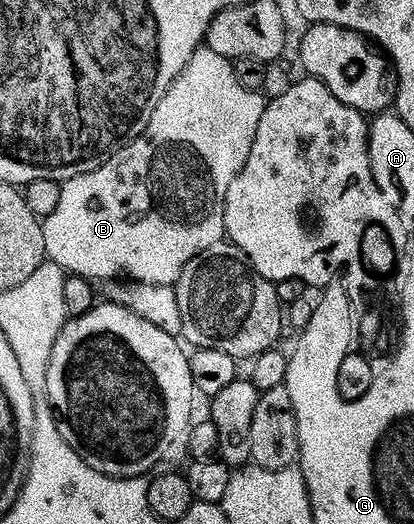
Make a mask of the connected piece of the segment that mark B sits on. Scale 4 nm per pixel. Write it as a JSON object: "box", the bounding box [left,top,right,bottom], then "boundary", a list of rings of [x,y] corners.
{"box":[42,45,266,286],"boundary":[[[201,45],[199,50],[190,56],[186,68],[170,84],[166,96],[158,100],[158,108],[154,108],[154,113],[150,116],[150,124],[142,128],[142,132],[130,144],[126,144],[110,160],[106,160],[98,168],[90,172],[82,172],[73,178],[67,178],[60,183],[61,195],[58,204],[55,205],[54,212],[50,212],[42,218],[42,237],[45,240],[44,257],[49,262],[58,264],[69,275],[80,275],[89,280],[96,278],[108,278],[107,280],[131,280],[134,282],[145,282],[146,284],[162,284],[172,286],[178,280],[182,268],[198,252],[210,248],[216,242],[225,237],[224,233],[224,201],[226,200],[226,188],[230,188],[230,182],[246,164],[246,156],[250,156],[250,144],[254,144],[254,132],[258,128],[258,120],[262,120],[262,112],[266,105],[266,98],[263,93],[255,92],[248,86],[240,83],[240,78],[236,75],[236,70],[229,59],[218,56],[210,47]]]}

